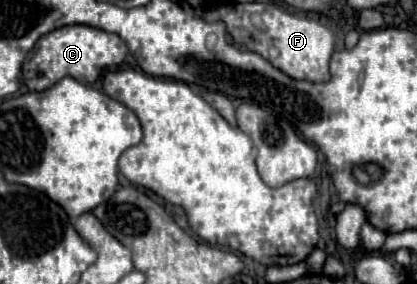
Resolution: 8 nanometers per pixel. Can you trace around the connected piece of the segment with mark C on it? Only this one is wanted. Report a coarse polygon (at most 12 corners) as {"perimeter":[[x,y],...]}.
{"perimeter":[[69,25],[39,39],[23,63],[31,91],[67,75],[95,83],[123,63],[119,35]]}

